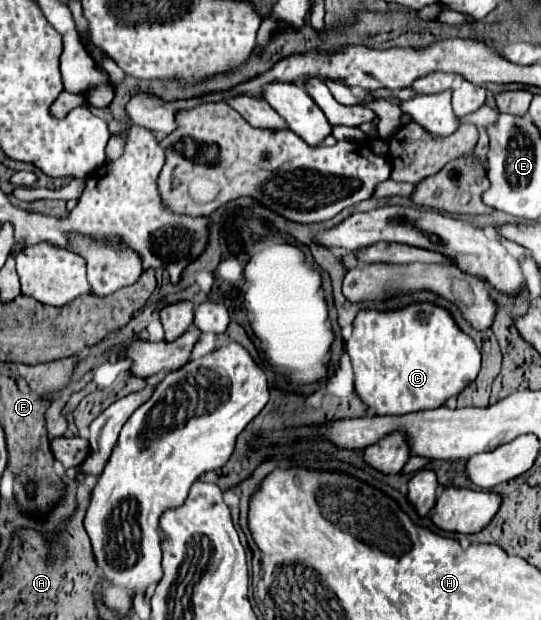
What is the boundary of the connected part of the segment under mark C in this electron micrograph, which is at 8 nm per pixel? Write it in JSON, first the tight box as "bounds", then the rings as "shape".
{"bounds":[346,301,480,415],"shape":[[[428,301],[410,303],[392,311],[380,311],[374,305],[362,307],[354,319],[354,331],[346,347],[354,367],[356,393],[368,407],[376,409],[378,415],[404,415],[440,407],[448,397],[458,395],[472,383],[480,371],[480,351],[474,339],[458,327],[448,309]]]}

